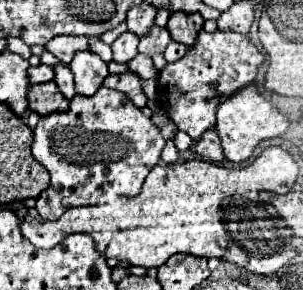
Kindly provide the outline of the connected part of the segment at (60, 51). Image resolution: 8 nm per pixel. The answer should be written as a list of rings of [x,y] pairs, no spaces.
[[[54,36],[54,40],[50,40],[50,44],[46,44],[46,50],[52,52],[60,62],[70,64],[74,52],[88,50],[88,38],[84,38],[84,36]]]

